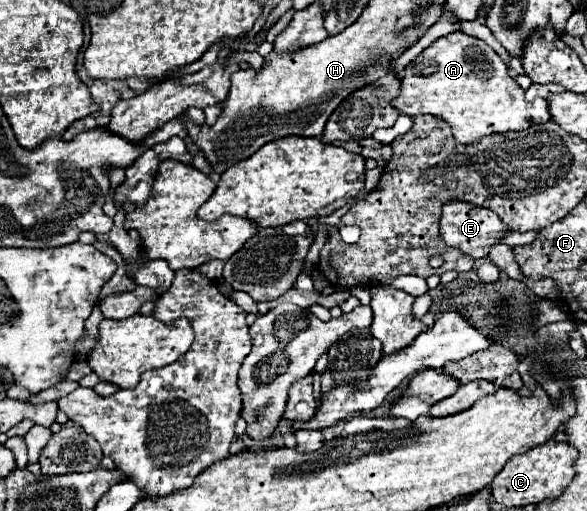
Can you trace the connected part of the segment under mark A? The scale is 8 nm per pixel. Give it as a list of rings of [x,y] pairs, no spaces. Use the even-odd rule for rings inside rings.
[[[454,31],[436,39],[402,71],[402,91],[392,105],[410,117],[430,113],[448,121],[454,139],[462,145],[482,137],[522,131],[538,123],[550,121],[548,103],[540,97],[524,101],[524,89],[508,75],[506,63],[484,41]]]

